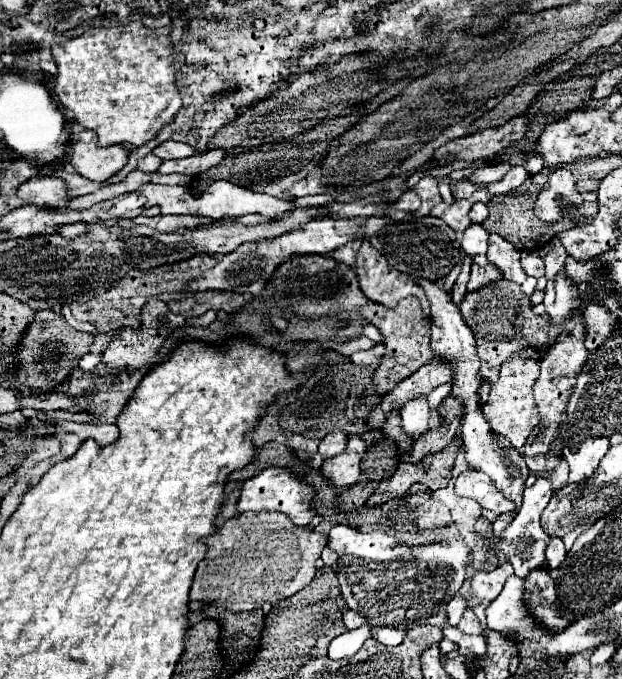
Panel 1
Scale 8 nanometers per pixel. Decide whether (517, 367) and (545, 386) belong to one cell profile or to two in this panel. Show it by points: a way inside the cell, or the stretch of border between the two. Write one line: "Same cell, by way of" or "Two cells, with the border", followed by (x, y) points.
Two cells, with the border (522, 450), (526, 440), (535, 431), (540, 421), (535, 396), (533, 395), (533, 387), (540, 371), (539, 359)

